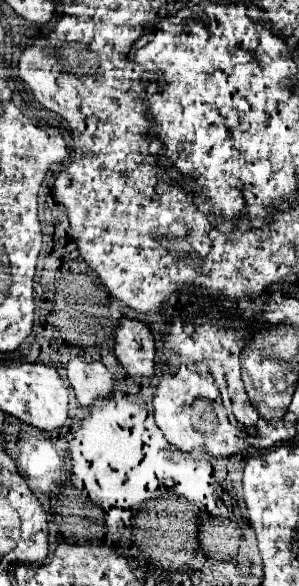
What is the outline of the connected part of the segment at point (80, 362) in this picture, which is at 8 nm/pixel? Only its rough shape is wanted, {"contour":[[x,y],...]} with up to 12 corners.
{"contour":[[81,356],[67,378],[81,406],[107,398],[113,378],[101,362]]}

